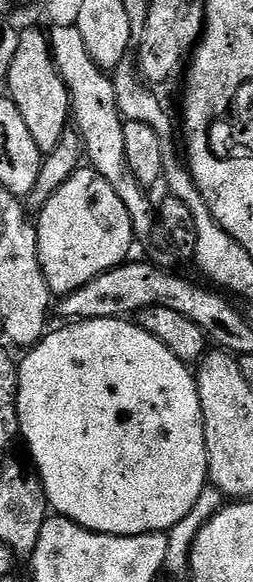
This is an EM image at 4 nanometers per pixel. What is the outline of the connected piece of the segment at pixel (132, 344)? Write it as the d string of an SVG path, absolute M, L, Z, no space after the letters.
M93 317L91 319L80 319L75 323L64 323L61 329L53 328L51 331L45 332L42 340L37 345L31 346L27 350L28 353L19 362L20 374L18 375L18 419L20 420L20 437L22 441L28 444L27 456L30 458L31 464L34 466L36 473L40 476L40 481L44 485L44 494L48 497L48 504L59 516L68 518L74 524L82 526L84 529L92 529L95 533L109 533L110 535L118 535L119 537L133 537L139 533L163 533L169 529L175 529L179 526L182 519L186 519L186 515L190 515L190 507L194 507L194 503L198 503L198 499L202 495L202 491L209 484L208 480L208 460L206 459L206 435L204 434L204 420L202 419L202 407L198 399L198 391L196 390L196 378L193 370L189 368L183 361L179 361L172 353L172 350L166 348L154 335L150 335L138 323L132 325L128 319L118 317Z

